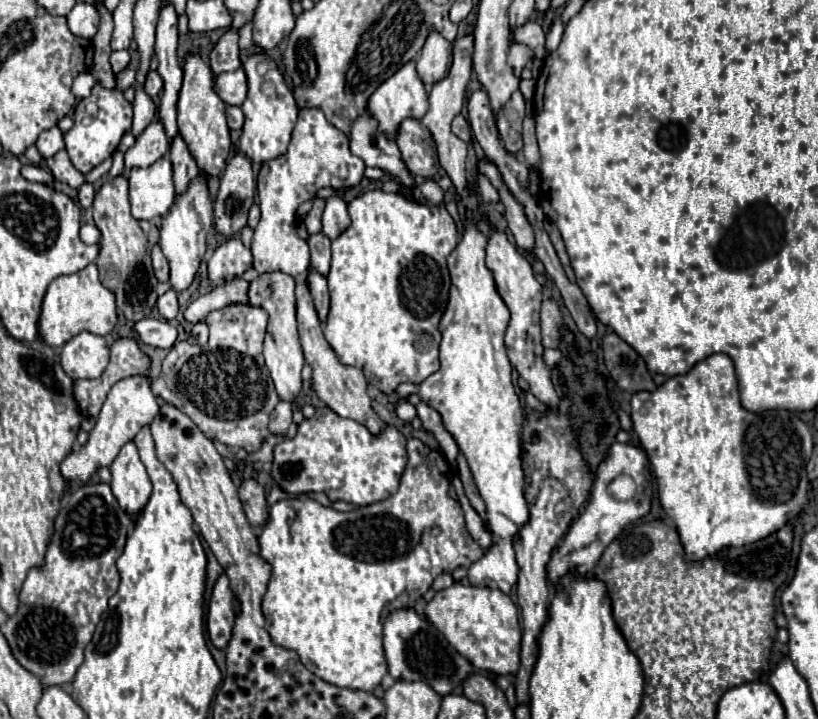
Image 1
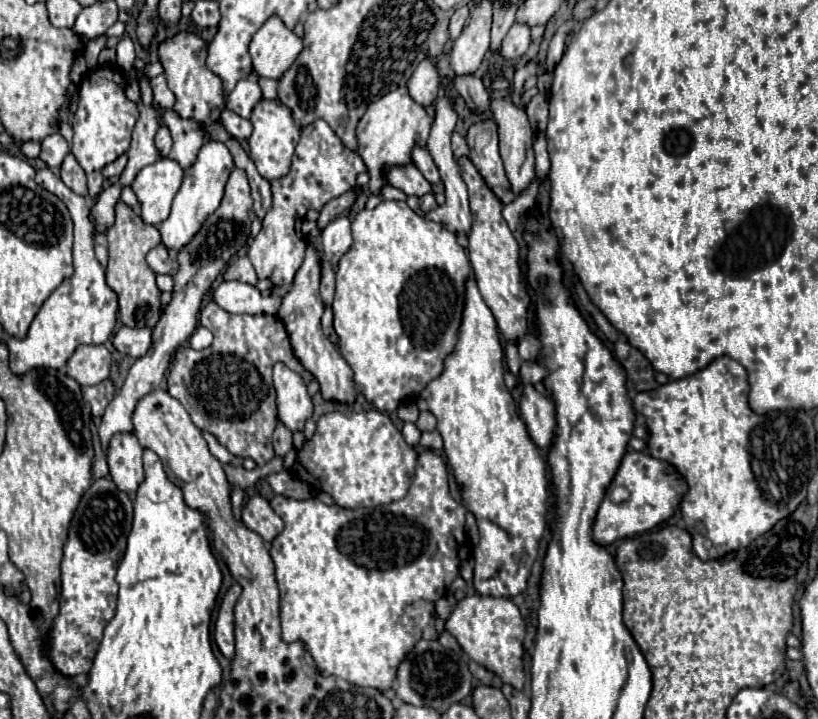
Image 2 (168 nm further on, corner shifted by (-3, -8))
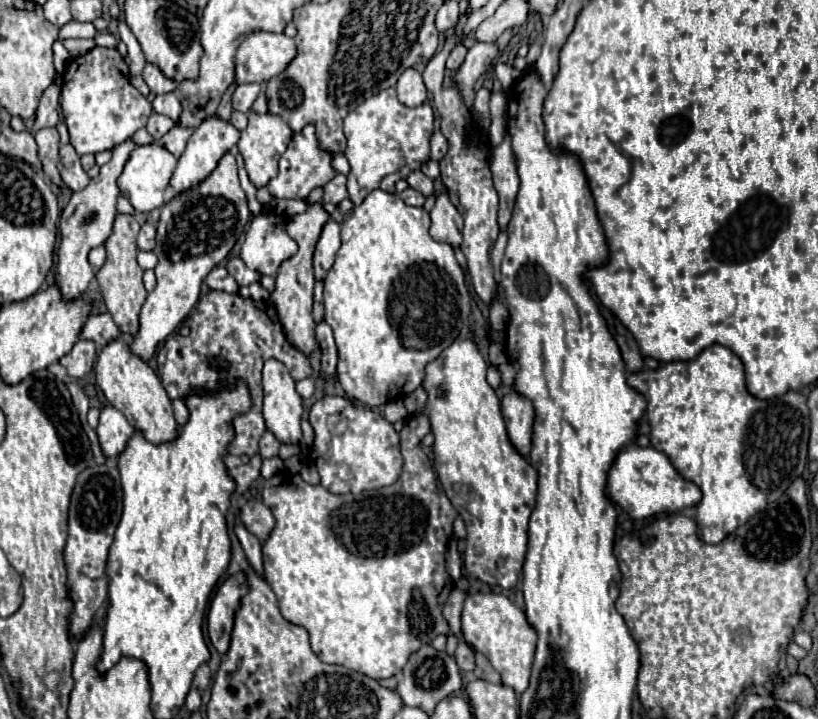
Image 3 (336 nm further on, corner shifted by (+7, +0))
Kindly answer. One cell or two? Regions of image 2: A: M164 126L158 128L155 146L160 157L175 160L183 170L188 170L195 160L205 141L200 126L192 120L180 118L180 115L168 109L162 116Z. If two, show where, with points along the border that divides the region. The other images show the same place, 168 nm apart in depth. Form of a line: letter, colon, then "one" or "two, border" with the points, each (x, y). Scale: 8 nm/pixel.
A: two, border (164, 124), (170, 132), (172, 139), (168, 156)

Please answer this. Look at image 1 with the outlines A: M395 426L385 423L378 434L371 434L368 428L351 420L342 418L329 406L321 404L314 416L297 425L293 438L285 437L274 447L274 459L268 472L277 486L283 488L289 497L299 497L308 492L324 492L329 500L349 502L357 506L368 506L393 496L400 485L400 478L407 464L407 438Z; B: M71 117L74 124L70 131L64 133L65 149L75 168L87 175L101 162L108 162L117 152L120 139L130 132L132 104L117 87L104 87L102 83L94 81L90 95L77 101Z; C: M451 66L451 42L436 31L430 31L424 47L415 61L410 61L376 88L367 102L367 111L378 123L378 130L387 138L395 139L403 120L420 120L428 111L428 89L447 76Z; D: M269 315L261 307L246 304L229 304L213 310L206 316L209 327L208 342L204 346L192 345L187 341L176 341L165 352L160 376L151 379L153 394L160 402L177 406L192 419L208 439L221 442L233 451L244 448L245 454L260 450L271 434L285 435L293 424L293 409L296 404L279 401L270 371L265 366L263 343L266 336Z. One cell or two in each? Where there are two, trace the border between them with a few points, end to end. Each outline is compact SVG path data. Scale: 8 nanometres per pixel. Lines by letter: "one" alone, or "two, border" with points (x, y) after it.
A: one
B: one
C: two, border (415, 61), (414, 68), (417, 77), (428, 88)
D: two, border (279, 401), (271, 411), (268, 420), (268, 428), (271, 433)

